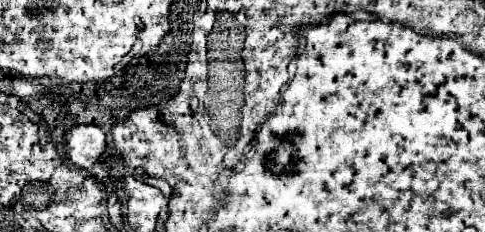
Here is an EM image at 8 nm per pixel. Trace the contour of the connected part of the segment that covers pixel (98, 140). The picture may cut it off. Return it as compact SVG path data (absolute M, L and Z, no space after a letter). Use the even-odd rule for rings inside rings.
M74 124L64 132L64 140L68 158L78 168L92 170L104 158L106 138L96 124Z

